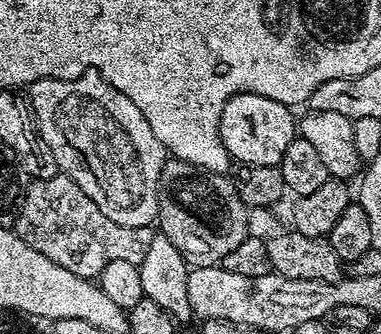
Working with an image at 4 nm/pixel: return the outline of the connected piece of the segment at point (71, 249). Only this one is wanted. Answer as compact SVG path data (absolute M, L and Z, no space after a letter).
M58 174L52 179L31 180L26 198L18 212L16 232L20 239L45 258L59 263L72 275L90 280L99 278L108 264L123 260L138 266L154 238L155 228L122 228L105 215L70 176Z

